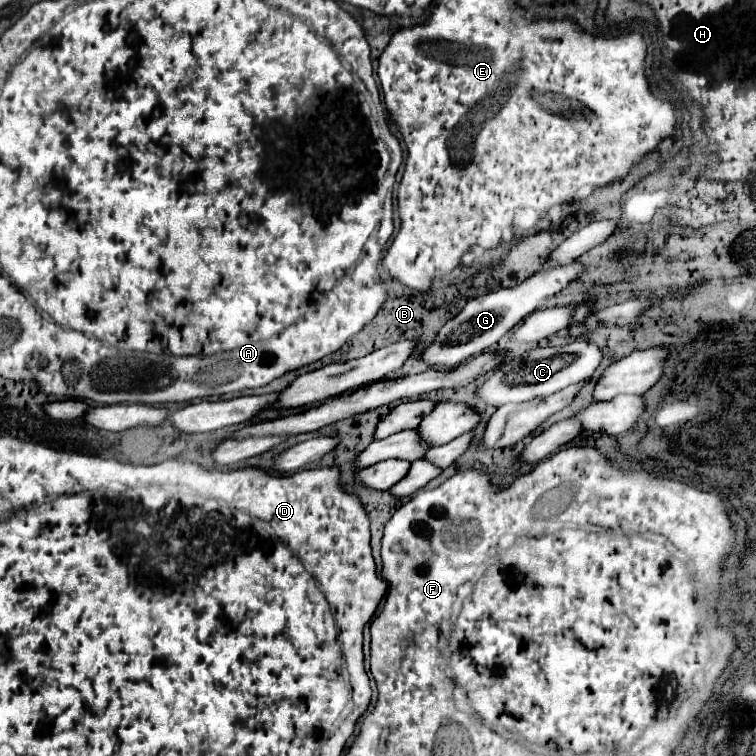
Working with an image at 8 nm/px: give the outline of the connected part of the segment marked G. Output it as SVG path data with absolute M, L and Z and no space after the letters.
M574 259L566 265L552 267L544 273L534 273L516 287L500 287L498 291L490 291L486 295L474 297L472 301L468 301L468 305L462 309L460 315L450 319L440 329L440 333L434 339L434 345L430 345L428 351L424 353L424 361L428 365L454 367L454 365L462 363L464 359L486 351L488 347L498 343L508 331L512 331L526 315L540 309L546 299L562 293L572 281L580 279L584 271L586 271L586 265L578 259Z

